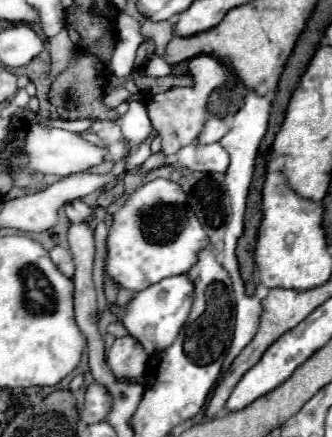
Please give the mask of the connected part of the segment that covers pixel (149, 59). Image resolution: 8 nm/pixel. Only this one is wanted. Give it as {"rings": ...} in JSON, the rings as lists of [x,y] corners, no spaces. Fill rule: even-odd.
{"rings":[[[146,53],[146,61],[144,61],[144,73],[150,77],[164,77],[170,75],[170,65],[156,53]]]}

